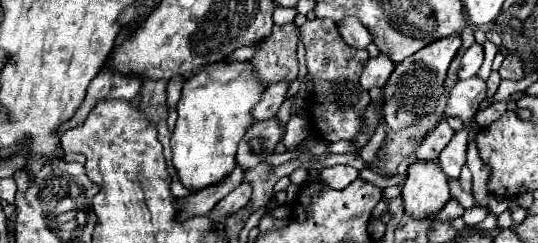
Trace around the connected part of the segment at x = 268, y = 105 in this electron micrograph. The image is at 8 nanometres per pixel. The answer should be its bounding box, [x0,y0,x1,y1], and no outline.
[251,81,289,121]

